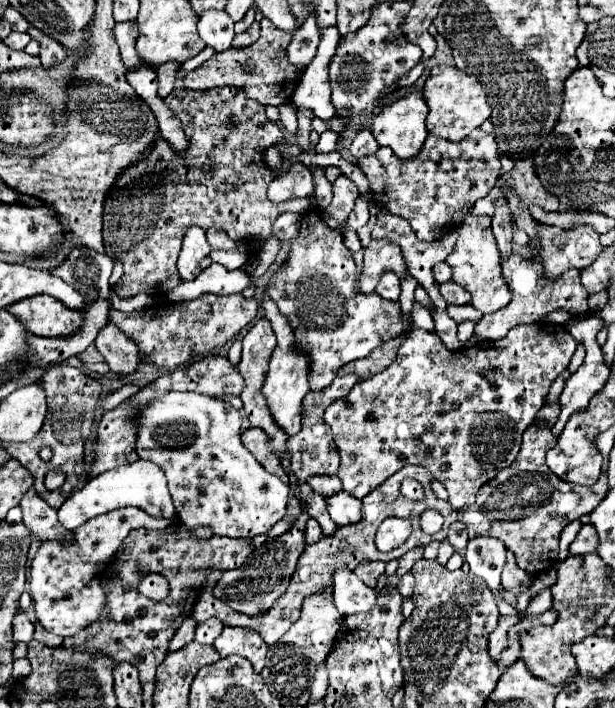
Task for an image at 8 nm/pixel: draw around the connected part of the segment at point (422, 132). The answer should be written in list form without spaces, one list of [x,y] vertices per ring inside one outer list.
[[[421,90],[405,94],[403,98],[397,98],[391,104],[383,106],[383,110],[373,118],[373,126],[371,126],[373,136],[379,142],[379,146],[389,146],[395,152],[395,156],[411,158],[421,150],[427,138],[427,128],[425,128],[427,112],[429,108],[425,104],[425,98],[421,96]]]

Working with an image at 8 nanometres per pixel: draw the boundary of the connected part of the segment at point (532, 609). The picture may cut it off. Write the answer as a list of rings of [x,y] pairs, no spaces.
[[[543,590],[539,592],[531,602],[529,606],[525,608],[525,614],[543,614],[547,612],[549,608],[553,608],[553,596],[551,596],[551,590]]]

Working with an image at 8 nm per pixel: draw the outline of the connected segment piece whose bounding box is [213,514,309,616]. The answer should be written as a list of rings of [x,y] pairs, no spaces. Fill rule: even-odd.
[[[301,514],[289,532],[275,538],[273,542],[267,542],[267,544],[259,546],[253,552],[253,556],[249,556],[249,560],[245,560],[245,564],[241,568],[223,572],[223,576],[219,578],[219,582],[213,588],[213,594],[219,600],[223,600],[225,604],[229,604],[235,612],[249,614],[249,616],[257,616],[261,612],[267,612],[273,606],[273,602],[289,586],[289,580],[295,572],[295,564],[297,564],[297,560],[299,560],[299,556],[305,548],[303,530],[305,530],[307,520],[309,520],[309,516]]]

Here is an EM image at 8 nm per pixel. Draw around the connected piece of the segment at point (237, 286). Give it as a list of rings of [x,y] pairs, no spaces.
[[[211,264],[203,270],[195,280],[181,282],[173,292],[167,292],[167,300],[181,302],[181,300],[195,300],[203,294],[237,294],[249,286],[249,274],[243,270],[227,270],[221,264]]]

